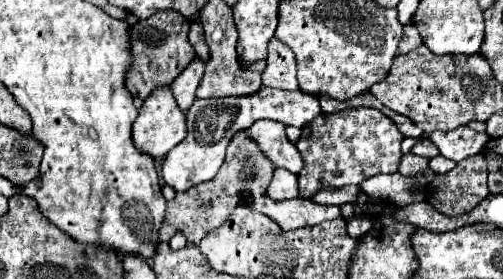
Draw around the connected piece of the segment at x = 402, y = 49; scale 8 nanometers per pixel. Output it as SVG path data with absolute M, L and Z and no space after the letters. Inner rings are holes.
M408 23L404 27L404 33L402 33L402 39L400 39L400 47L398 47L398 53L408 53L412 49L416 49L418 45L422 45L422 37L416 29L414 23Z

